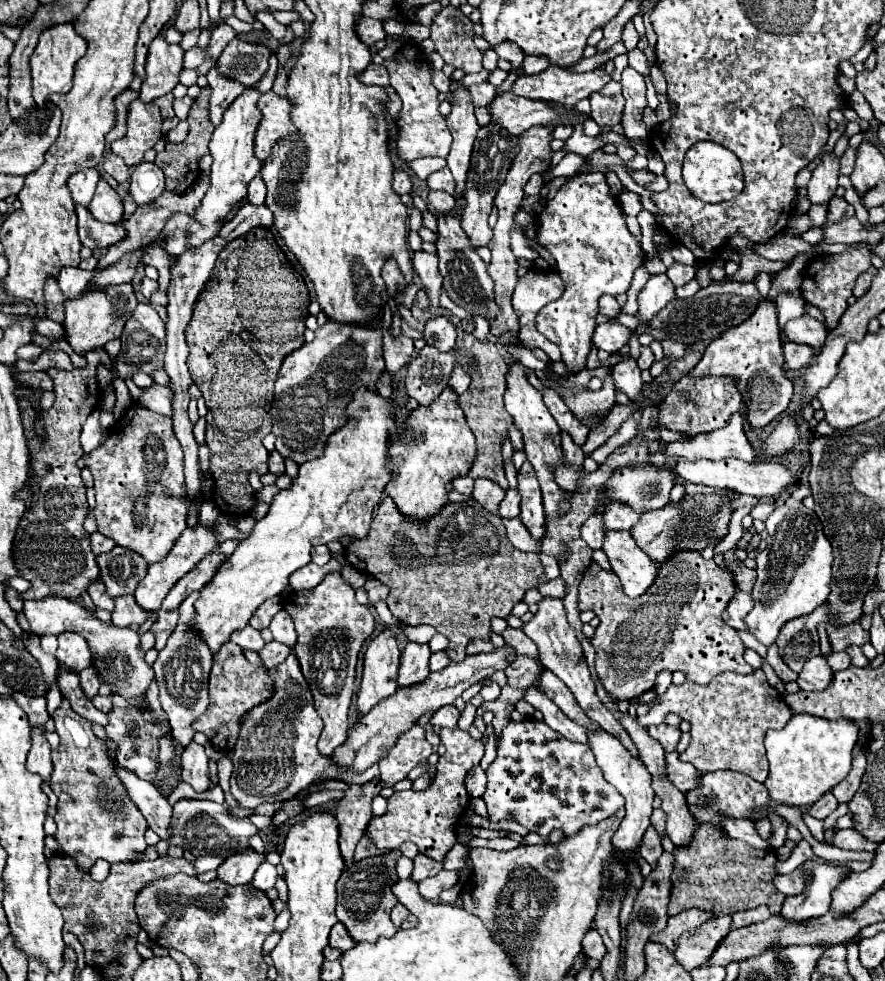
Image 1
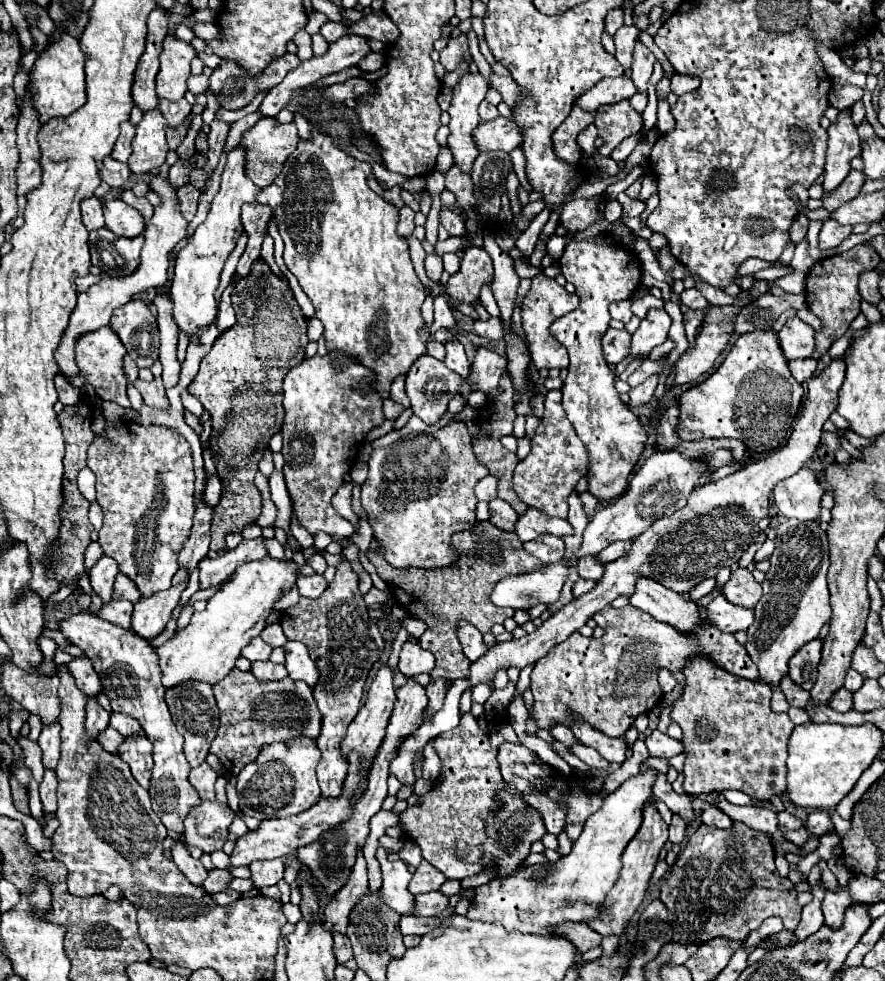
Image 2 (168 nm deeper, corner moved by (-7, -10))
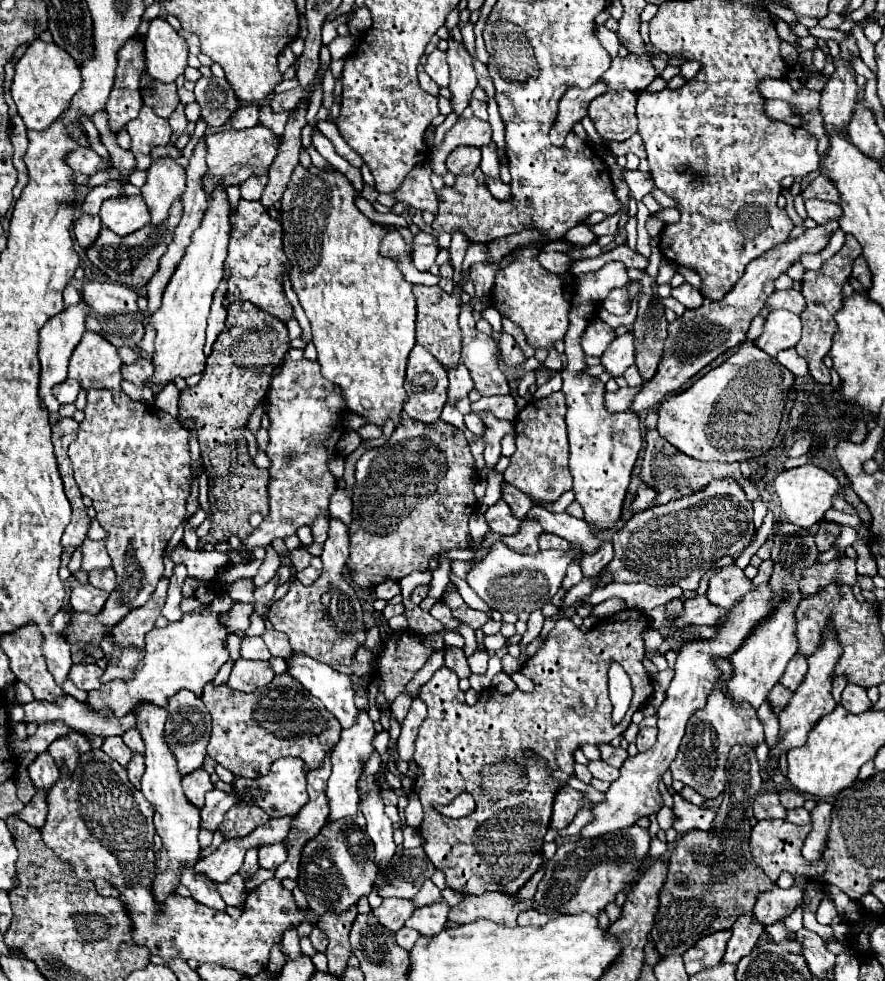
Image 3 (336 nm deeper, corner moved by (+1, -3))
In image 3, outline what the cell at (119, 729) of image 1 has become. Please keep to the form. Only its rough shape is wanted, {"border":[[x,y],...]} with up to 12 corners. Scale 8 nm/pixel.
{"border":[[133,755],[127,773],[129,781],[139,789],[145,763],[141,755]]}

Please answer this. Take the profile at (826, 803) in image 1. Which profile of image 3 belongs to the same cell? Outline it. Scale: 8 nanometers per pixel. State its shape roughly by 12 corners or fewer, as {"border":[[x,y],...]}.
{"border":[[789,809],[785,821],[793,825],[811,823],[809,811]]}

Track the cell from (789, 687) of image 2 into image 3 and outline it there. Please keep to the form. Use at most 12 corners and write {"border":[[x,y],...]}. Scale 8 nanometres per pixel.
{"border":[[777,683],[767,699],[775,715],[789,703],[791,691]]}

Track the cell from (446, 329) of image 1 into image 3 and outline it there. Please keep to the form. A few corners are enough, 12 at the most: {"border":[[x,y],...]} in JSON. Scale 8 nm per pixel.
{"border":[[463,363],[449,369],[447,403],[455,405],[473,391]]}

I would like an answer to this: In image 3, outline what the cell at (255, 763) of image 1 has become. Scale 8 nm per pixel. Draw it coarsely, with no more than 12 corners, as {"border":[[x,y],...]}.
{"border":[[277,759],[261,779],[235,779],[241,801],[295,817],[309,799],[301,759]]}

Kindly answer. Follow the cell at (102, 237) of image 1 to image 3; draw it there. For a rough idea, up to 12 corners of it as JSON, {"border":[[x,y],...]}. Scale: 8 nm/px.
{"border":[[181,221],[125,235],[103,229],[85,253],[111,281],[143,289]]}

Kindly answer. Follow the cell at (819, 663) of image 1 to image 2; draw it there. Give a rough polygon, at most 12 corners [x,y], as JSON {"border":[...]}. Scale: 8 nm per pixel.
{"border":[[847,688],[833,692],[829,706],[837,712],[851,710]]}

